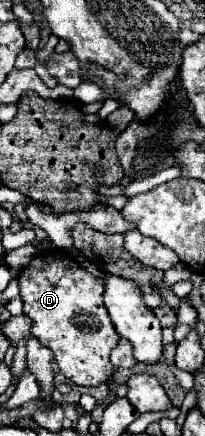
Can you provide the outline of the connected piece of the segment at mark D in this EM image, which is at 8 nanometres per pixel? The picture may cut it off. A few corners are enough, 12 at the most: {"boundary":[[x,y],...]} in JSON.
{"boundary":[[48,249],[18,275],[32,335],[76,385],[114,373],[102,281]]}

